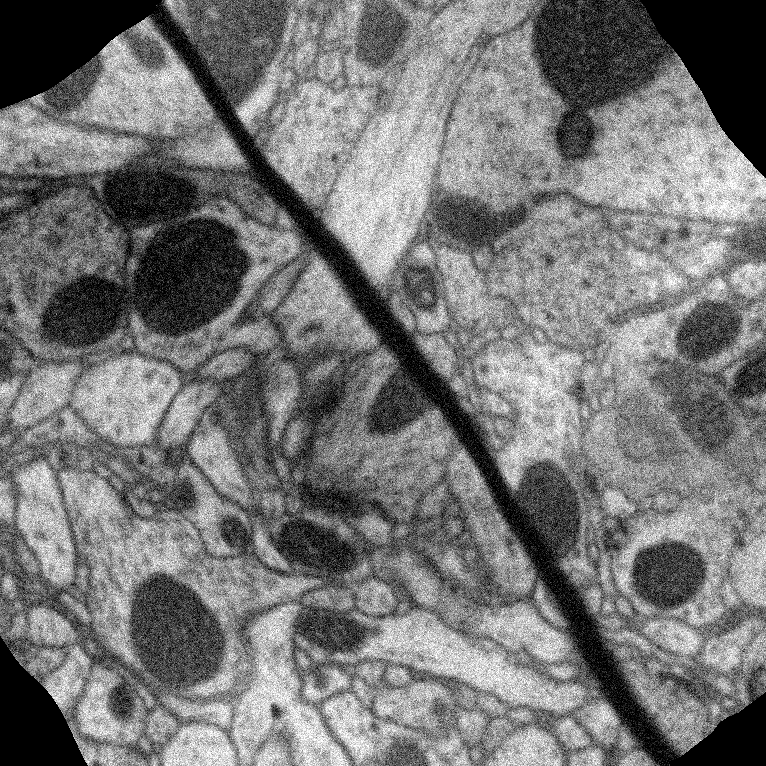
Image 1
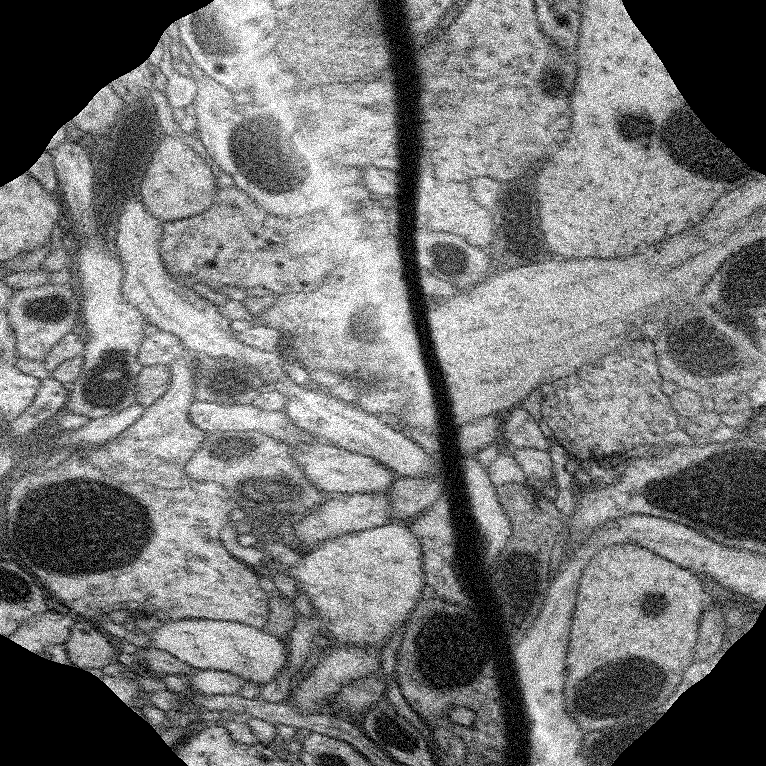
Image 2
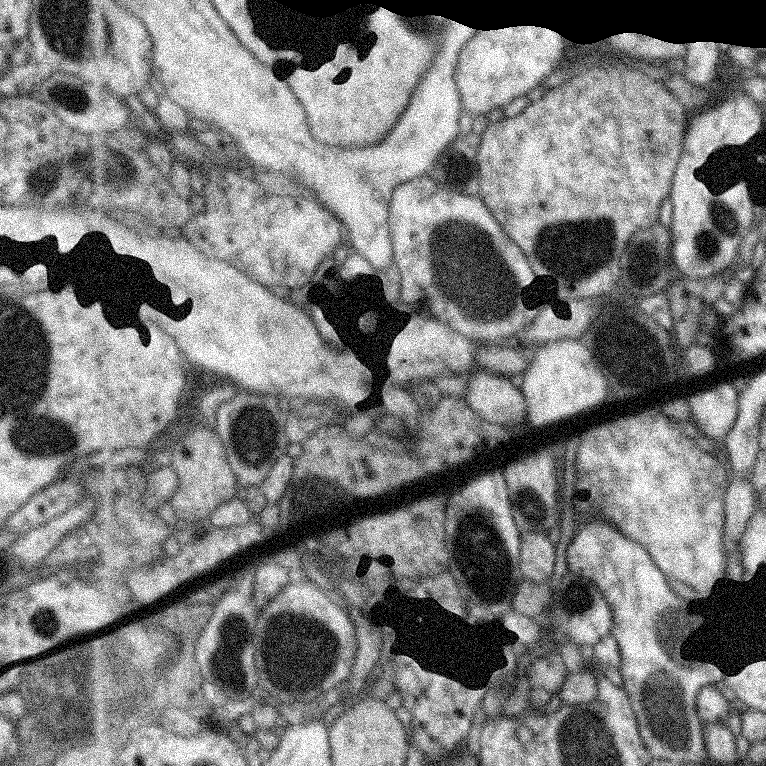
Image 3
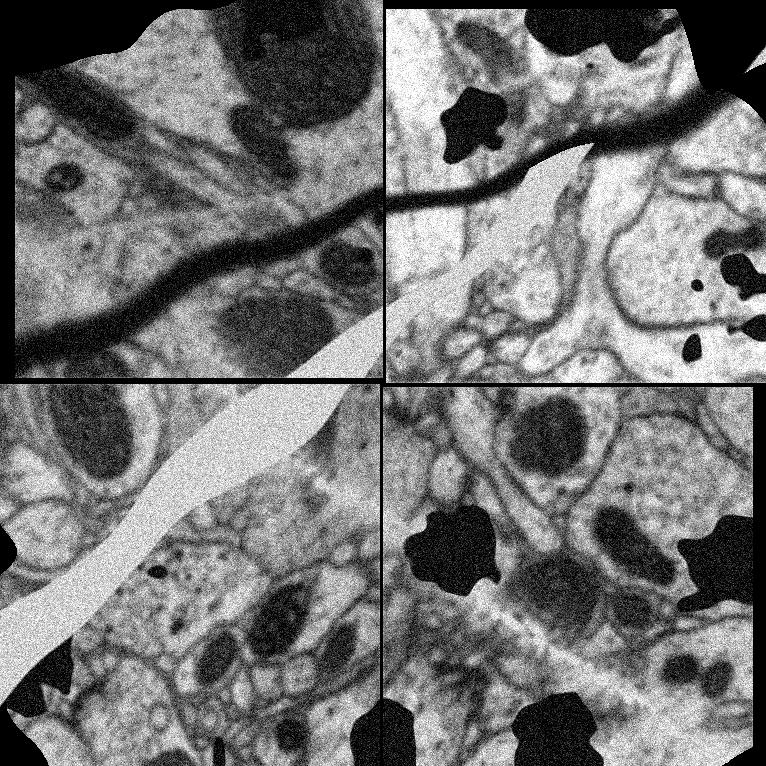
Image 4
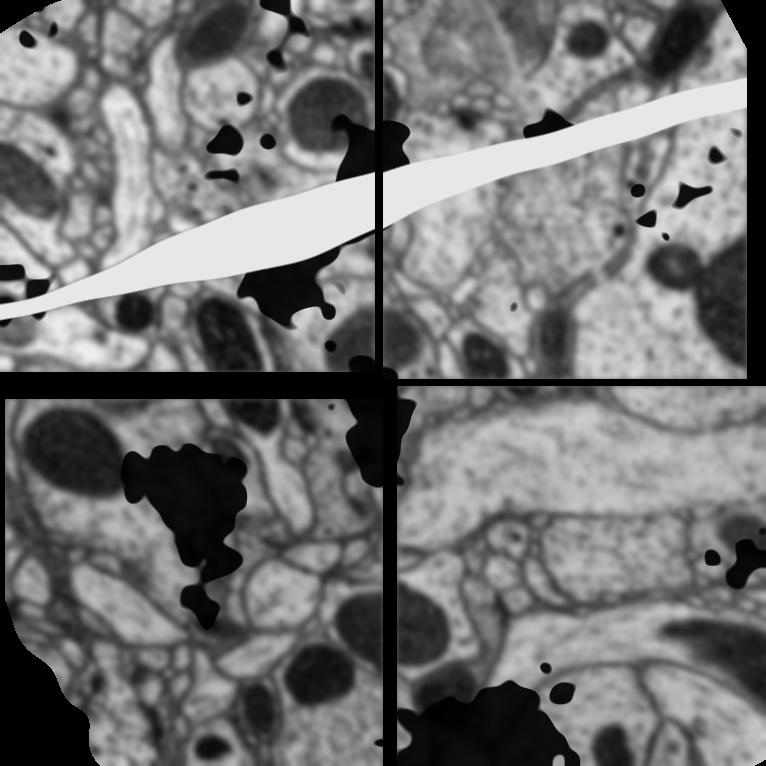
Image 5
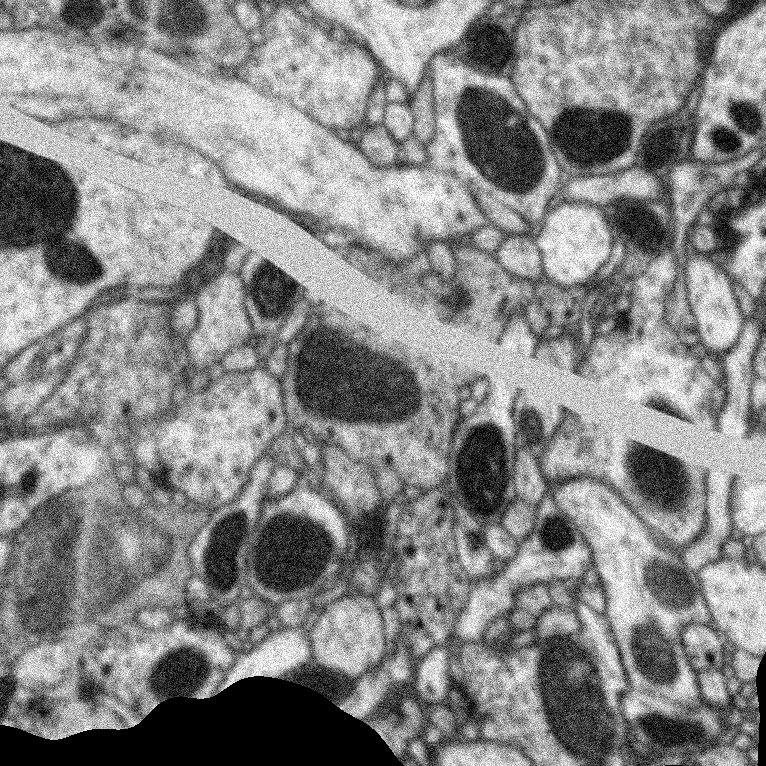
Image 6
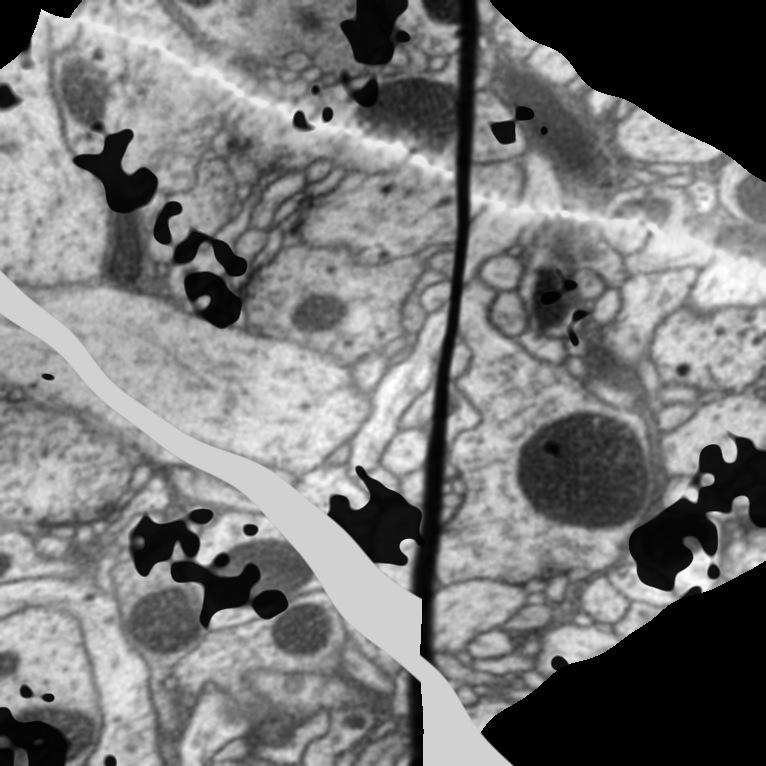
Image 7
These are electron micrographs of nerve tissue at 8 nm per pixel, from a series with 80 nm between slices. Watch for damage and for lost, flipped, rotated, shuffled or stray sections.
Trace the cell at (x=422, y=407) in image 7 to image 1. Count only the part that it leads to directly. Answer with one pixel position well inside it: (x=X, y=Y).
(x=268, y=556)

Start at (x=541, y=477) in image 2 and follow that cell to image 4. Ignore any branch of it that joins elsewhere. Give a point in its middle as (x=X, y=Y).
(x=509, y=348)

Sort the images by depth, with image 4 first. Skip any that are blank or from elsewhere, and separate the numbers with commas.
4, 3, 6, 5, 1, 2, 7

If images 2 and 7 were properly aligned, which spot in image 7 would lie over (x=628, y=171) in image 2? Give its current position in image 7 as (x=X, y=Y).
(x=22, y=191)

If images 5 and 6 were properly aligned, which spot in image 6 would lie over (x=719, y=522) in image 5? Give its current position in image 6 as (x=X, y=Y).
(x=200, y=49)

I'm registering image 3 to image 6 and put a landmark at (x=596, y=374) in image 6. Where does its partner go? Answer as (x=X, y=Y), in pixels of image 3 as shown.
(x=586, y=464)

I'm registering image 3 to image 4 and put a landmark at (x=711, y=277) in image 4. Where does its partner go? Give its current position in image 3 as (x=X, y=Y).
(x=379, y=51)

